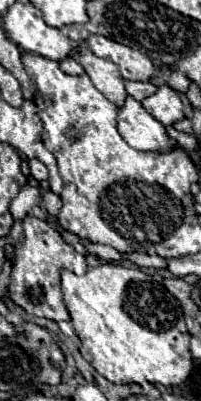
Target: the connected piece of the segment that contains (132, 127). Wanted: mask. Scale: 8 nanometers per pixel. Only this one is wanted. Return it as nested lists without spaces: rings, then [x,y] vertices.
[[[126,98],[126,104],[118,114],[118,132],[120,136],[136,150],[142,152],[166,152],[180,148],[176,140],[172,140],[154,116],[150,116],[142,104],[134,98]]]

